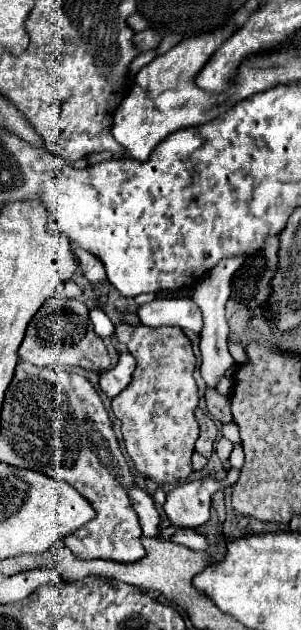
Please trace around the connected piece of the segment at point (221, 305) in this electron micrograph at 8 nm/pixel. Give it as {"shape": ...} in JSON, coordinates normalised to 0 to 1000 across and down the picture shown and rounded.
{"shape":[[[781,408],[781,411],[748,411],[741,417],[714,421],[701,430],[688,430],[688,437],[674,437],[641,462],[641,478],[661,484],[661,490],[674,494],[674,525],[668,525],[668,563],[674,563],[674,576],[668,576],[668,598],[681,602],[681,611],[701,617],[721,617],[734,598],[748,595],[748,589],[774,579],[774,567],[761,563],[761,551],[754,551],[754,506],[748,506],[748,481],[767,471],[767,440],[774,433],[801,424],[814,408]]]}

